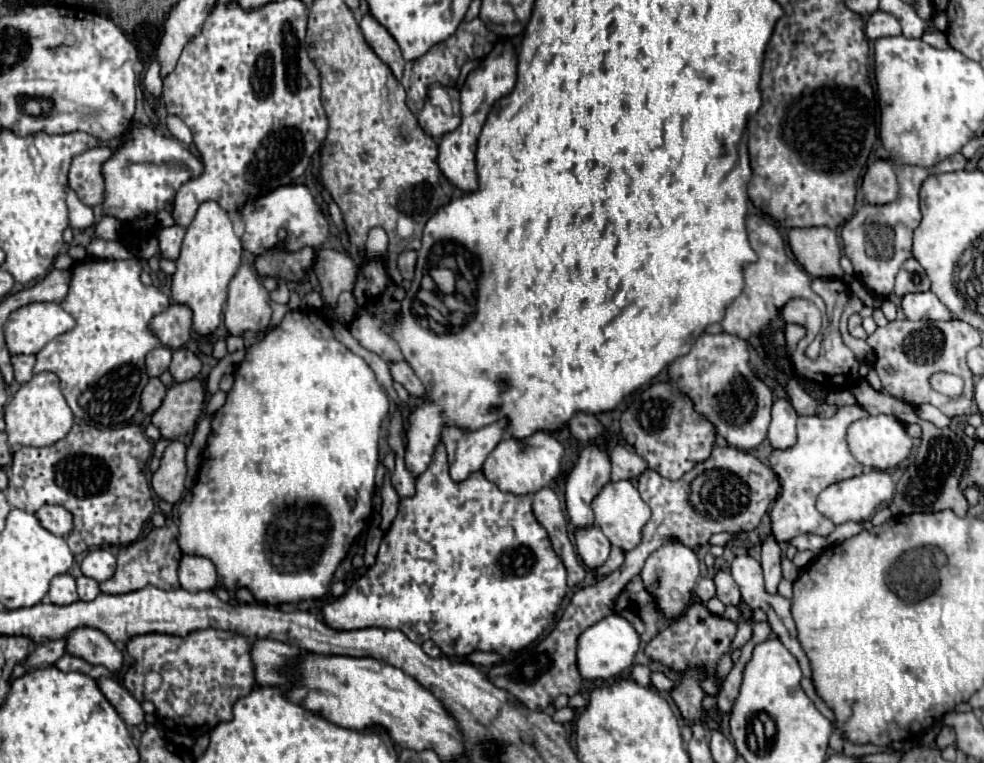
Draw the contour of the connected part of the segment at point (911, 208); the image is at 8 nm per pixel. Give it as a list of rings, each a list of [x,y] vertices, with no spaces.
[[[953,154],[951,158],[941,160],[933,168],[921,168],[921,166],[897,166],[897,180],[899,180],[899,196],[897,200],[883,204],[883,206],[863,206],[859,212],[855,212],[843,226],[841,238],[843,238],[843,250],[847,258],[853,262],[855,278],[863,282],[877,298],[889,298],[893,294],[893,282],[901,268],[901,264],[911,258],[911,236],[913,230],[921,222],[921,210],[919,210],[919,190],[925,178],[931,174],[943,174],[943,172],[955,172],[963,170],[967,164],[963,154]]]

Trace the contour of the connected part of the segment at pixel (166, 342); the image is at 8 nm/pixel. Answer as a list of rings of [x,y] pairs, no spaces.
[[[173,302],[165,312],[157,314],[149,322],[149,330],[161,340],[165,348],[179,350],[191,336],[191,310],[183,304]]]

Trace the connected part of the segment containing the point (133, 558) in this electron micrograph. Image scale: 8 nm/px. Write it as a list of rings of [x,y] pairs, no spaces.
[[[169,518],[163,528],[153,528],[145,538],[123,546],[117,554],[117,572],[113,578],[101,582],[101,592],[105,594],[125,594],[133,590],[141,590],[147,584],[157,586],[161,590],[177,590],[177,564],[181,560],[181,548],[177,544],[177,524]]]

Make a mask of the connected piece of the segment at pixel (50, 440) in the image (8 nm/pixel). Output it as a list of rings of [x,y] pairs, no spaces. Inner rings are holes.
[[[53,372],[35,374],[25,382],[11,402],[5,406],[5,424],[7,424],[7,442],[21,446],[49,446],[65,438],[73,426],[73,412],[65,404],[65,398],[59,390],[59,380]]]

